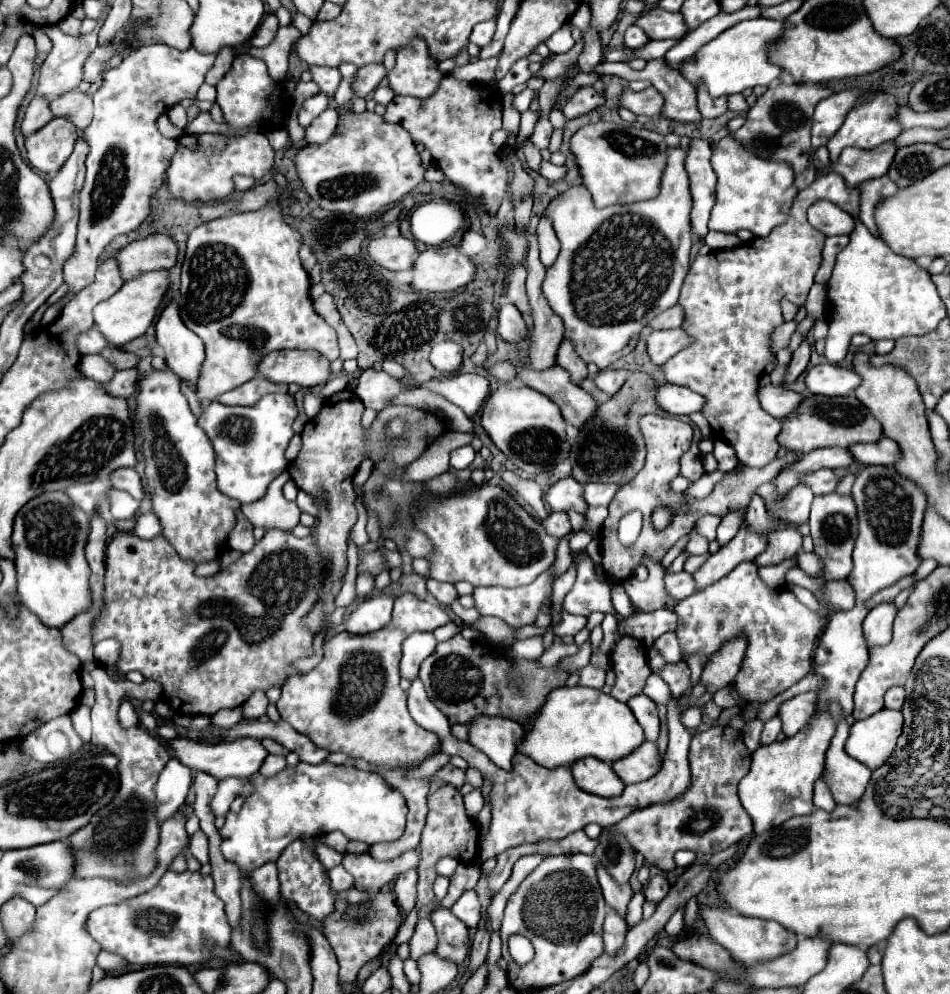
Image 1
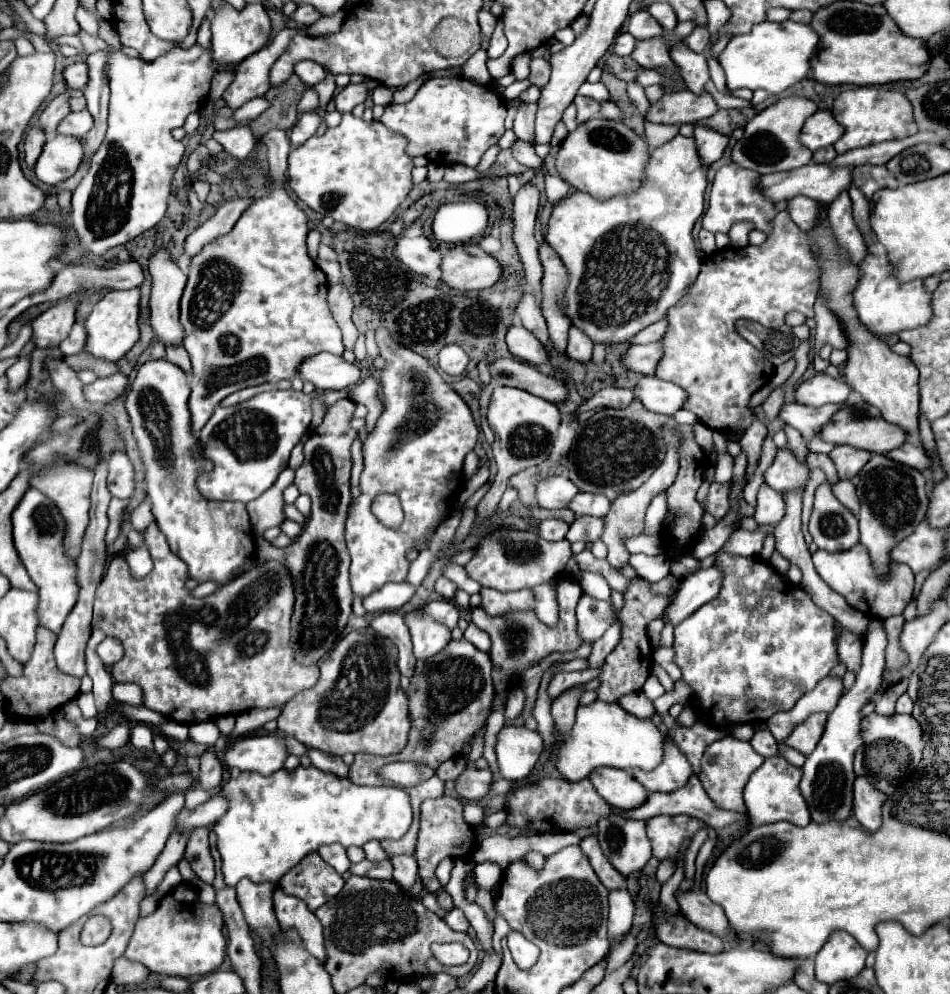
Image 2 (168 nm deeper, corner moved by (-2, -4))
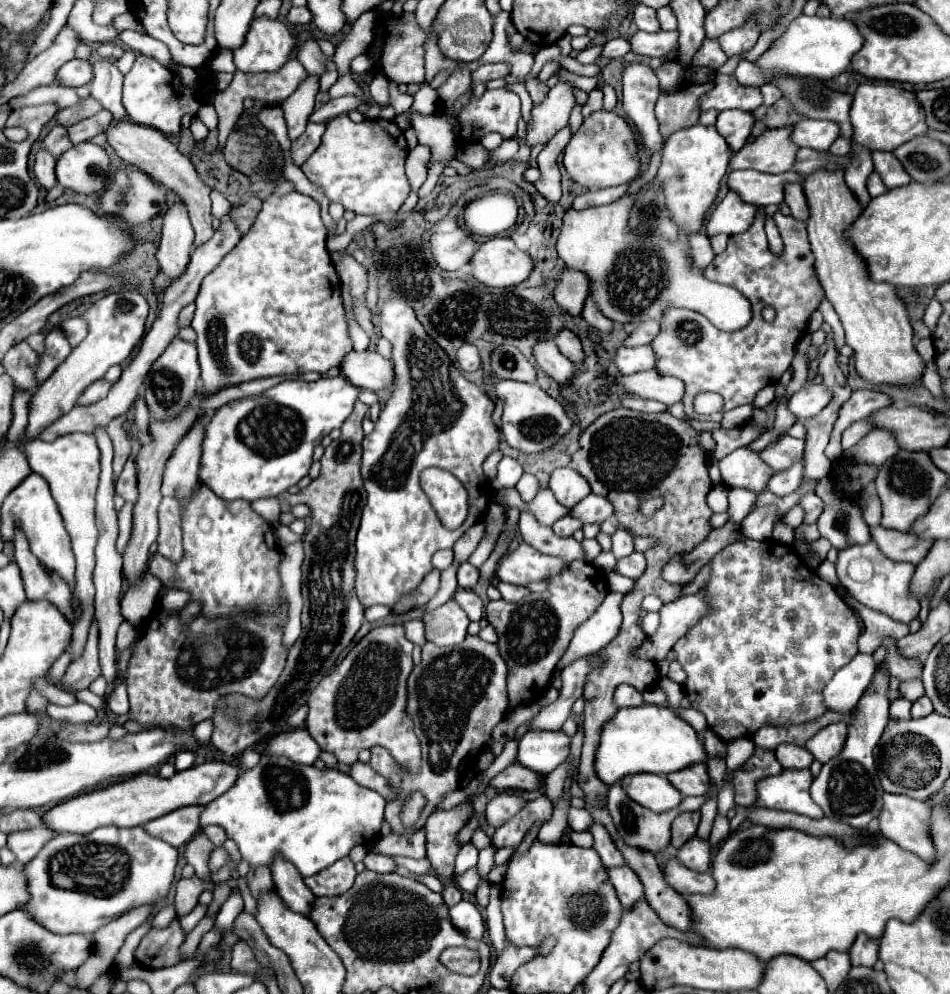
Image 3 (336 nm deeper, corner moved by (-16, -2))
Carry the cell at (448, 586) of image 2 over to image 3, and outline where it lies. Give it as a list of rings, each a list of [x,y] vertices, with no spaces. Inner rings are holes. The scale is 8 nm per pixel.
[[[470,562],[460,564],[460,568],[458,568],[458,586],[470,590],[470,588],[476,586],[476,582],[478,582],[478,568],[474,568]]]

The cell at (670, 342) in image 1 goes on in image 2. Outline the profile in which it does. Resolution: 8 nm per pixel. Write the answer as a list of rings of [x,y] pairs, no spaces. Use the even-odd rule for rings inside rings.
[[[658,342],[652,344],[636,344],[630,346],[622,356],[622,366],[628,372],[636,374],[654,374],[658,360],[662,358],[662,346]]]

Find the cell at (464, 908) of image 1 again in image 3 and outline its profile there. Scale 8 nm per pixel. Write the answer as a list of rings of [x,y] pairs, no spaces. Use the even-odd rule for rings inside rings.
[[[462,900],[456,906],[452,906],[450,920],[458,930],[462,930],[464,934],[468,934],[472,938],[482,938],[482,934],[484,934],[482,914],[478,912],[478,908],[472,902]]]

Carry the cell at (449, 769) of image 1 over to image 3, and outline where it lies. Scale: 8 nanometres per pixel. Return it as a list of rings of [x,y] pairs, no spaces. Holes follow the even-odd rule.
[[[518,762],[508,766],[506,770],[502,770],[498,776],[494,776],[490,780],[490,786],[496,790],[540,790],[542,788],[542,776],[532,772],[532,770],[524,770],[524,766],[520,766]]]

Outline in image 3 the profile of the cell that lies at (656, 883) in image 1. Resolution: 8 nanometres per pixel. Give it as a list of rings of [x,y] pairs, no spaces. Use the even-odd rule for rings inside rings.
[[[692,838],[690,842],[686,842],[678,854],[676,860],[696,872],[706,872],[710,866],[710,844],[706,840],[700,838]]]

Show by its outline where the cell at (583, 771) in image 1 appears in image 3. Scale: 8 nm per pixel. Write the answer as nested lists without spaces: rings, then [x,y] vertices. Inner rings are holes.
[[[638,772],[620,778],[618,784],[628,794],[628,798],[634,798],[636,802],[640,802],[640,806],[646,806],[652,812],[676,808],[682,800],[678,790],[666,780],[666,776]]]

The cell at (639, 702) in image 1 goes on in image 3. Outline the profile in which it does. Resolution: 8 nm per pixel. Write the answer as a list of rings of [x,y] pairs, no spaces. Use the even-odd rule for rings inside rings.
[[[624,684],[624,686],[618,686],[618,690],[616,690],[616,704],[618,704],[618,708],[642,706],[644,698],[642,698],[642,694],[636,688]]]

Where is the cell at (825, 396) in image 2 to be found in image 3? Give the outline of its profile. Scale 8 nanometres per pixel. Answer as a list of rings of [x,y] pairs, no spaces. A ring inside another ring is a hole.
[[[806,382],[802,390],[798,390],[796,394],[792,394],[788,408],[790,412],[798,418],[812,418],[816,416],[822,408],[826,408],[832,400],[832,390],[826,388],[824,384],[814,384],[814,382]]]

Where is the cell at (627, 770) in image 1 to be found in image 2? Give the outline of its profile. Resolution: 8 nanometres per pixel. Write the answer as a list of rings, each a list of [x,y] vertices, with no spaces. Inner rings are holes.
[[[666,738],[666,742],[664,760],[658,768],[650,772],[638,768],[632,770],[632,776],[636,776],[636,780],[640,780],[648,792],[674,792],[686,786],[692,776],[692,768],[686,756],[674,746],[674,742],[670,742],[670,738]]]

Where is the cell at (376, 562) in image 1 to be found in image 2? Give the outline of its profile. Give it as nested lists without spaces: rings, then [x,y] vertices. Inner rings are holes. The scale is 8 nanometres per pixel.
[[[378,328],[376,344],[380,348],[380,356],[386,360],[380,376],[380,400],[384,406],[382,416],[376,420],[372,432],[368,432],[366,442],[362,446],[364,456],[364,470],[360,474],[360,496],[348,510],[346,520],[346,546],[352,558],[350,566],[350,582],[352,592],[358,598],[366,598],[386,582],[404,582],[410,560],[406,554],[418,544],[426,542],[432,530],[440,524],[442,516],[448,514],[458,500],[460,492],[464,490],[464,476],[462,476],[462,462],[464,456],[474,450],[478,442],[478,426],[472,418],[468,404],[460,398],[460,394],[442,380],[434,366],[428,364],[426,358],[416,354],[410,348],[402,348],[386,328]],[[378,494],[396,494],[400,498],[404,510],[404,522],[398,528],[386,528],[374,514],[372,502]]]

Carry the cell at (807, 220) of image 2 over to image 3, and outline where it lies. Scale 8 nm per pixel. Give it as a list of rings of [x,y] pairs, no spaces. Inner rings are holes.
[[[788,184],[788,186],[786,186],[786,198],[784,198],[784,202],[790,206],[792,216],[794,216],[796,220],[806,222],[806,218],[810,218],[808,200],[806,200],[806,194],[804,194],[804,190],[800,188],[800,184]]]

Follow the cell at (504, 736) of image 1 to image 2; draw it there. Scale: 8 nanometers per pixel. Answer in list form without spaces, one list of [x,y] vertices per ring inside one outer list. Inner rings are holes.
[[[504,726],[498,734],[496,754],[506,780],[526,780],[542,752],[542,736],[524,726]]]

